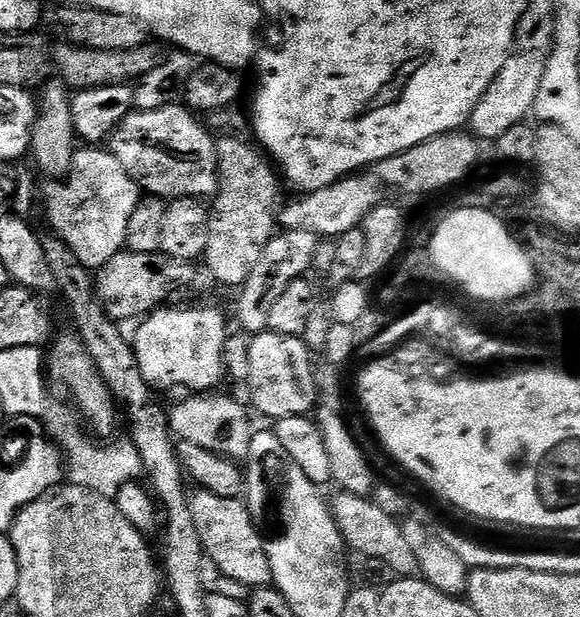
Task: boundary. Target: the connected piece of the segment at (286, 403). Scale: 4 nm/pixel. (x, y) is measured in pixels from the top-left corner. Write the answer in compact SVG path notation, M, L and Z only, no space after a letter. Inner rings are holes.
M269 329L256 333L249 341L245 382L251 389L250 405L270 420L310 415L320 401L321 391L315 378L317 362L311 359L311 350L303 341L302 337L281 336Z

